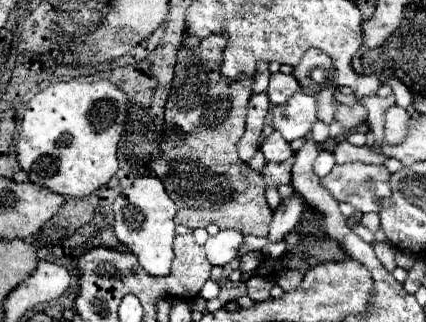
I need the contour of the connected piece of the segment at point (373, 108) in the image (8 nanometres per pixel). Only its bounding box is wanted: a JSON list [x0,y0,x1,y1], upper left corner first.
[356,95,395,144]

